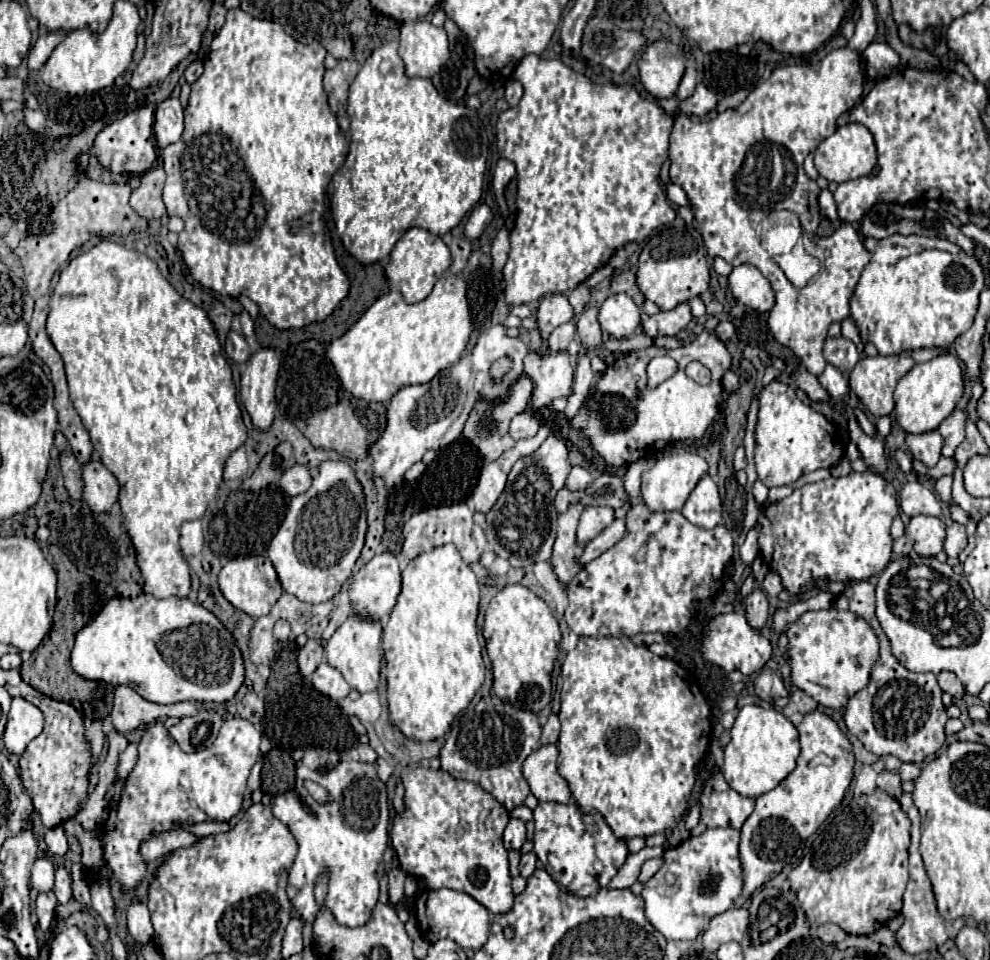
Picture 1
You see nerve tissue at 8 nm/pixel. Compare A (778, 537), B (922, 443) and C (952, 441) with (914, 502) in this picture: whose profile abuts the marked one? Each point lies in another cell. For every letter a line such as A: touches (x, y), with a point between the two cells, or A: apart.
A: touches (897, 500)
B: apart
C: apart

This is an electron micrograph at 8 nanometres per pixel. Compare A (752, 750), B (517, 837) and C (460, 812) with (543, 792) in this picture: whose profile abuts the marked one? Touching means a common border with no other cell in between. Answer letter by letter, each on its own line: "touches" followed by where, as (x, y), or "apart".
A: apart
B: apart
C: apart

